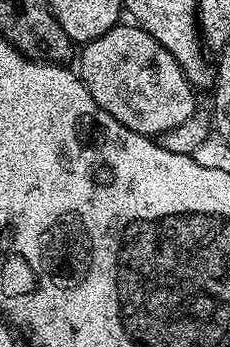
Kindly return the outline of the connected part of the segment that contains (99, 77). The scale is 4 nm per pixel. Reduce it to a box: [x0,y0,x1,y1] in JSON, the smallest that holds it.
[77,23,197,139]

